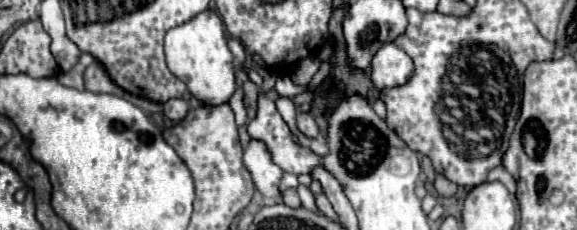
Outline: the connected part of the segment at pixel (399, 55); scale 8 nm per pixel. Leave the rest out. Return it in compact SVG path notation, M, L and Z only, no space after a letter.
M386 44L376 52L372 60L370 80L378 90L384 90L406 84L412 72L414 72L412 58L396 44Z

